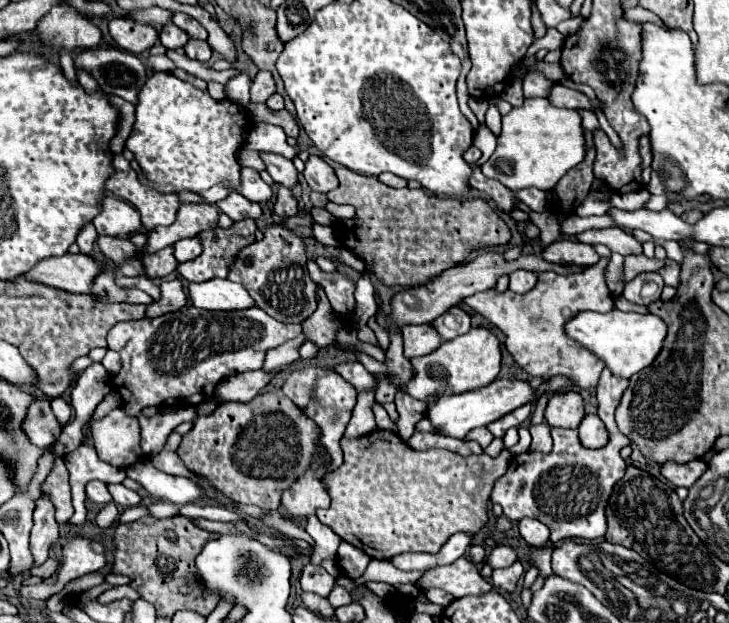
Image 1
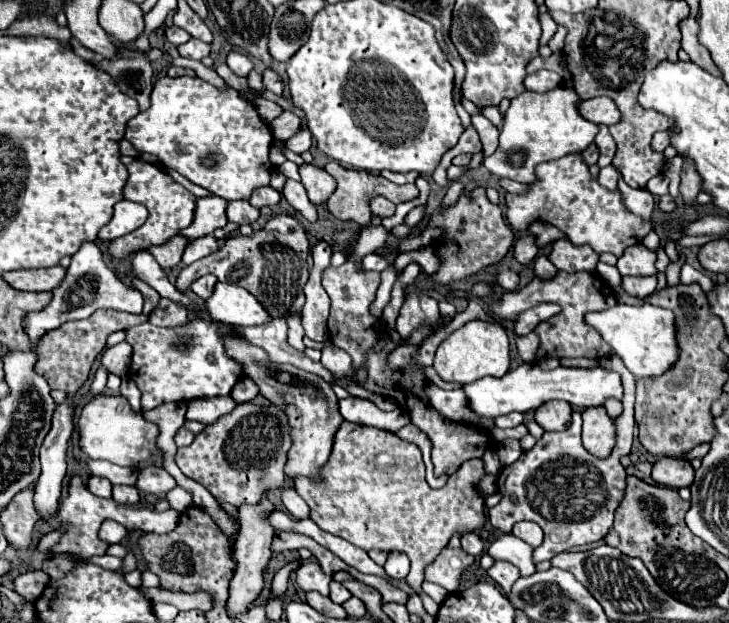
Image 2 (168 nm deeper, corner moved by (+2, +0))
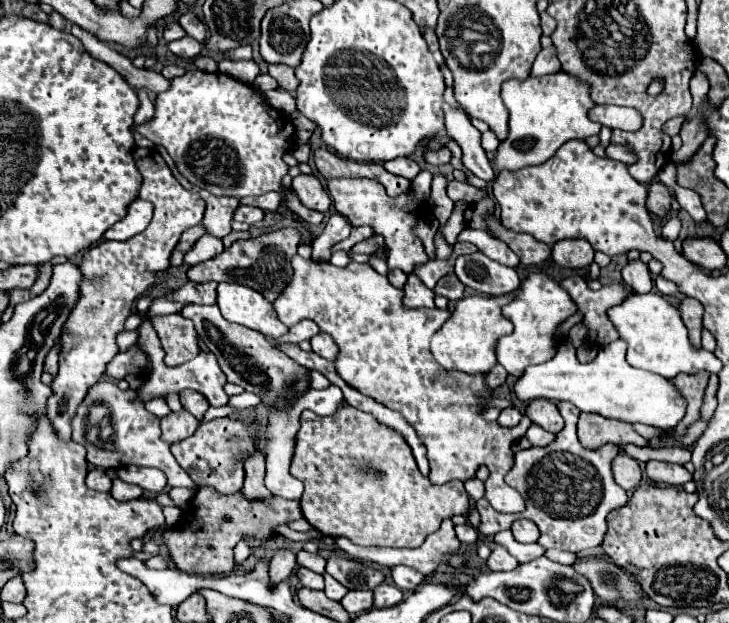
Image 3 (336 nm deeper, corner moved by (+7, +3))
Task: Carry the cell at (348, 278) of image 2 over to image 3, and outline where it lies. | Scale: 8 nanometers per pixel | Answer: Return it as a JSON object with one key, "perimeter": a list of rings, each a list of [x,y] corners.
{"perimeter":[[[294,256],[292,260],[294,274],[288,284],[288,288],[276,298],[274,310],[278,314],[278,320],[286,324],[288,328],[298,324],[304,318],[316,320],[320,332],[326,332],[334,338],[334,342],[340,348],[336,370],[356,390],[360,390],[366,396],[372,396],[374,400],[382,402],[384,406],[398,410],[404,414],[408,424],[418,432],[420,440],[428,448],[428,460],[430,460],[430,482],[432,484],[444,484],[448,480],[468,480],[476,474],[476,468],[480,464],[486,464],[490,470],[490,476],[485,481],[484,498],[492,504],[494,510],[501,513],[519,513],[525,509],[525,500],[514,488],[504,481],[508,470],[512,468],[514,452],[512,444],[514,440],[522,438],[530,426],[530,420],[524,416],[518,430],[502,428],[498,422],[486,422],[478,410],[482,404],[478,402],[478,394],[488,396],[490,388],[484,384],[484,376],[468,376],[464,372],[448,372],[432,360],[430,354],[430,336],[442,328],[442,324],[452,316],[452,312],[440,310],[440,308],[416,308],[416,310],[404,310],[400,304],[402,290],[394,288],[386,276],[380,276],[370,264],[358,264],[350,260],[346,268],[332,266],[330,262],[314,262],[304,260],[300,256]]]}

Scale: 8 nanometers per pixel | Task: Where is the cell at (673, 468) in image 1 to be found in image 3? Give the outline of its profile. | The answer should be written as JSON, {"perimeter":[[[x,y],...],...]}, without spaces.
{"perimeter":[[[650,460],[646,464],[646,474],[652,482],[664,486],[682,486],[684,482],[692,480],[692,474],[684,466],[670,462],[656,462],[656,460]]]}

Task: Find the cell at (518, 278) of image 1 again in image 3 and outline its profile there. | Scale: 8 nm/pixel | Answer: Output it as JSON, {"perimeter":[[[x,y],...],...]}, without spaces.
{"perimeter":[[[482,252],[458,256],[456,276],[464,286],[488,296],[502,296],[520,286],[520,278],[514,268],[504,266]]]}

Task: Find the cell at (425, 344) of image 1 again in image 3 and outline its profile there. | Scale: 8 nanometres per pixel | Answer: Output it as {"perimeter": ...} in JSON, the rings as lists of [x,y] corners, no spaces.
{"perimeter":[[[408,274],[408,282],[404,284],[404,308],[420,308],[420,306],[434,306],[434,292],[426,288],[414,274]]]}

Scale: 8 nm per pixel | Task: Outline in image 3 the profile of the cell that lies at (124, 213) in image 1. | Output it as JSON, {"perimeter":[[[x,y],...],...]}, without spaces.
{"perimeter":[[[136,198],[134,202],[128,204],[126,216],[106,230],[104,238],[108,238],[108,240],[128,240],[128,238],[140,234],[150,224],[150,218],[152,218],[152,204]]]}

